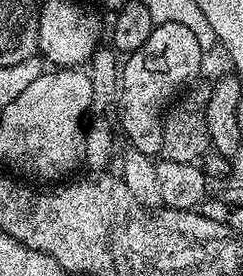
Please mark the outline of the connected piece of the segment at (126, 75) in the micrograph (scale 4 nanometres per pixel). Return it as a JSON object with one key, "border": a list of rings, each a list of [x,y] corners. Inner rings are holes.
{"border":[[[163,24],[154,26],[151,36],[147,36],[147,44],[124,59],[119,83],[119,130],[129,137],[129,146],[134,151],[160,155],[165,115],[178,95],[198,77],[201,57],[201,45],[191,28]]]}

